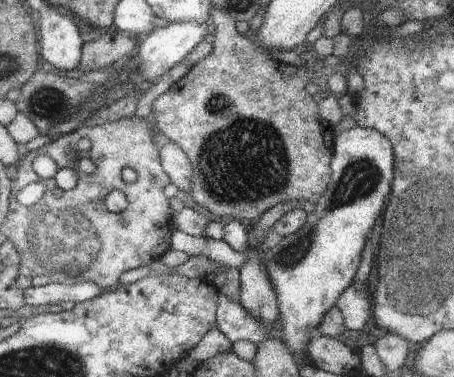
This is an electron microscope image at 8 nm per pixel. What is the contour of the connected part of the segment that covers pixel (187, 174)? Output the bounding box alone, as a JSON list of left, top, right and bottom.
[158,141,193,193]

